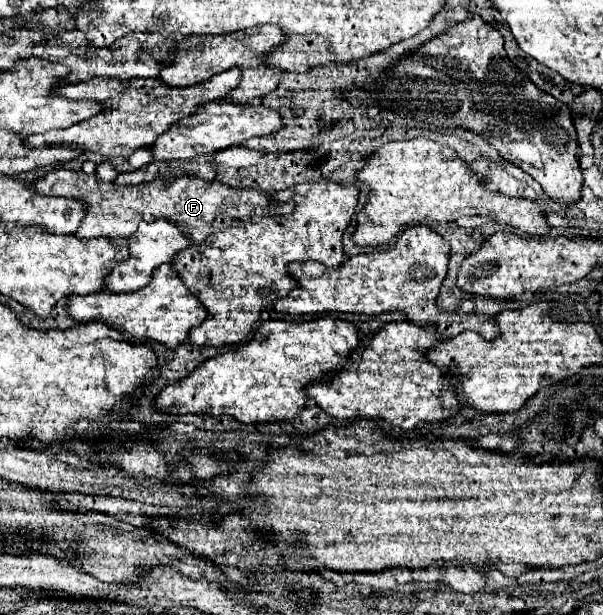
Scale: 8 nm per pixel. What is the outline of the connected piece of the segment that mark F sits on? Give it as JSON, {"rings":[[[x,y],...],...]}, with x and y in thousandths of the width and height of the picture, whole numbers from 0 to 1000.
{"rings":[[[91,276],[61,289],[51,299],[66,317],[131,322],[144,332],[144,351],[138,351],[138,364],[131,364],[131,387],[214,387],[234,358],[250,361],[274,354],[277,361],[297,367],[297,374],[317,387],[317,393],[337,393],[347,384],[347,364],[360,348],[373,348],[380,354],[410,354],[423,351],[430,341],[443,341],[449,325],[410,306],[383,306],[367,296],[340,296],[327,286],[297,286],[297,289],[257,289],[250,296],[237,296],[227,302],[191,302],[187,296],[161,296],[158,286],[138,283],[136,278]]]}

